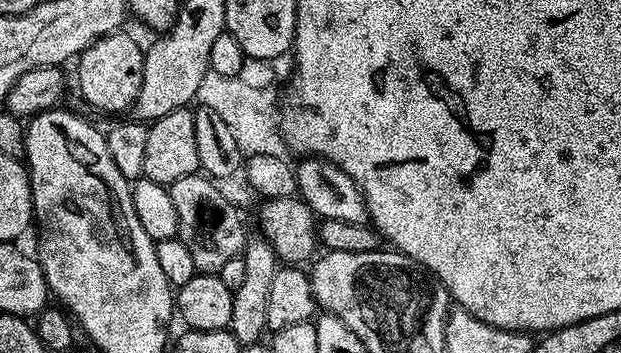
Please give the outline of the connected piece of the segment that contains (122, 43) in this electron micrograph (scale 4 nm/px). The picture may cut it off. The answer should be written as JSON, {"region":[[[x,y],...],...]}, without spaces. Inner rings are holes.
{"region":[[[121,34],[104,35],[97,39],[86,51],[81,52],[75,63],[82,97],[101,111],[128,112],[143,85],[145,52],[142,44],[137,44],[129,35]]]}

